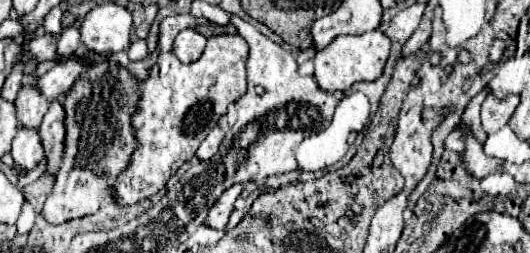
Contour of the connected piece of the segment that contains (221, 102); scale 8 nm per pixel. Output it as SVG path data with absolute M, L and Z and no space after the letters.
M214 35L208 39L206 51L202 57L194 63L180 63L174 53L162 53L158 63L150 69L150 77L140 83L142 99L140 99L140 113L132 123L136 123L138 131L138 145L140 149L136 155L132 155L132 163L128 165L128 171L120 175L116 185L116 197L122 203L138 203L140 199L146 199L154 193L158 193L168 179L176 173L176 169L192 159L196 155L198 145L204 141L208 131L218 123L222 115L226 115L228 103L240 99L246 91L246 57L248 57L248 45L240 35Z

